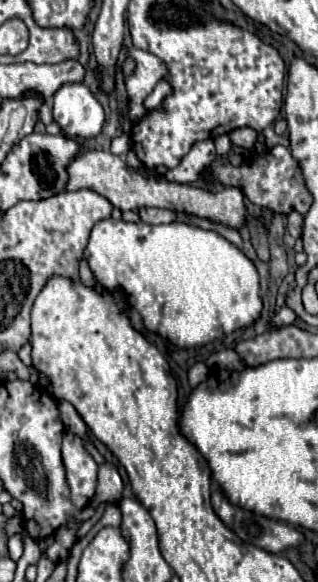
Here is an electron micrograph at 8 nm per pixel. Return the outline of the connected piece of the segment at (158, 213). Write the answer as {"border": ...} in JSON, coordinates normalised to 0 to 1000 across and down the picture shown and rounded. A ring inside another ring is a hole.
{"border":[[[453,357],[440,361],[440,371],[453,375],[453,381],[472,381],[472,385],[528,385],[553,378],[553,364],[516,361],[516,357]]]}

